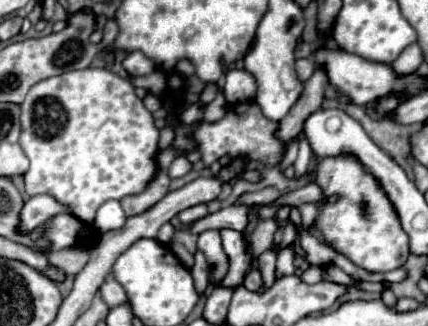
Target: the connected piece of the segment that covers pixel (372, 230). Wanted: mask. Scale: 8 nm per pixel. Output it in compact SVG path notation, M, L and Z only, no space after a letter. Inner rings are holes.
M341 154L319 158L315 182L323 194L317 202L315 226L323 234L327 246L367 272L389 272L407 262L409 236L403 232L397 212L375 176L369 174L355 156ZM331 196L335 196L333 202L329 200Z

